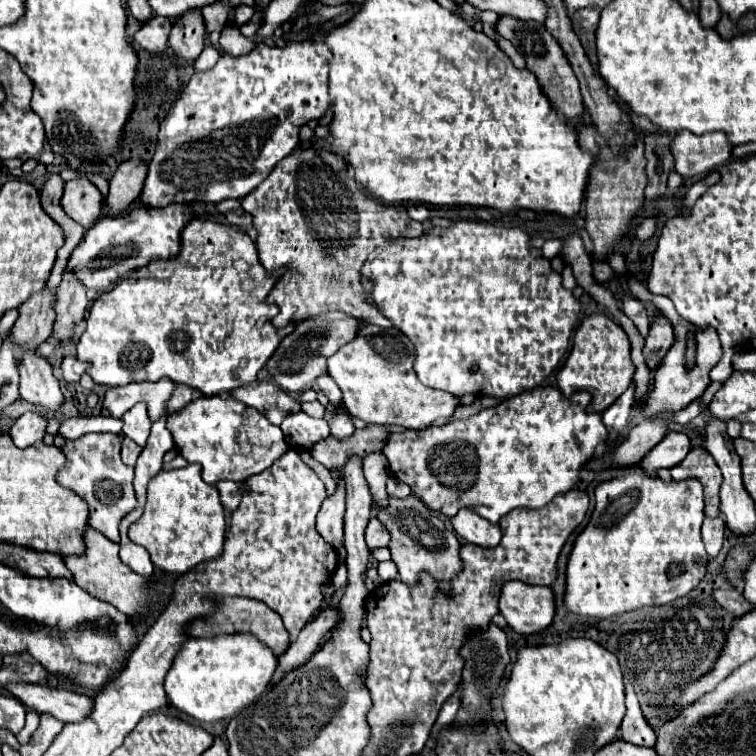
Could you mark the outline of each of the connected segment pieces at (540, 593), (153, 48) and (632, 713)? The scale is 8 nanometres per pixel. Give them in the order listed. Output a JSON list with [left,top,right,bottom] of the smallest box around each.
[[498,581,554,633],[134,17,172,53],[620,685,656,747]]

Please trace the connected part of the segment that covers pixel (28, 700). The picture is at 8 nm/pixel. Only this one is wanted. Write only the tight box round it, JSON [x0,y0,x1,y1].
[8,685,94,723]

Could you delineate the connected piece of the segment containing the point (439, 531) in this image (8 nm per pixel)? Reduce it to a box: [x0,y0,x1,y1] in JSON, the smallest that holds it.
[378,495,464,595]

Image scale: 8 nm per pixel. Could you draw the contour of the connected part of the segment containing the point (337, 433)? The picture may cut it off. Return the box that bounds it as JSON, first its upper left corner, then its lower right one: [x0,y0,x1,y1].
[328,407,354,439]

